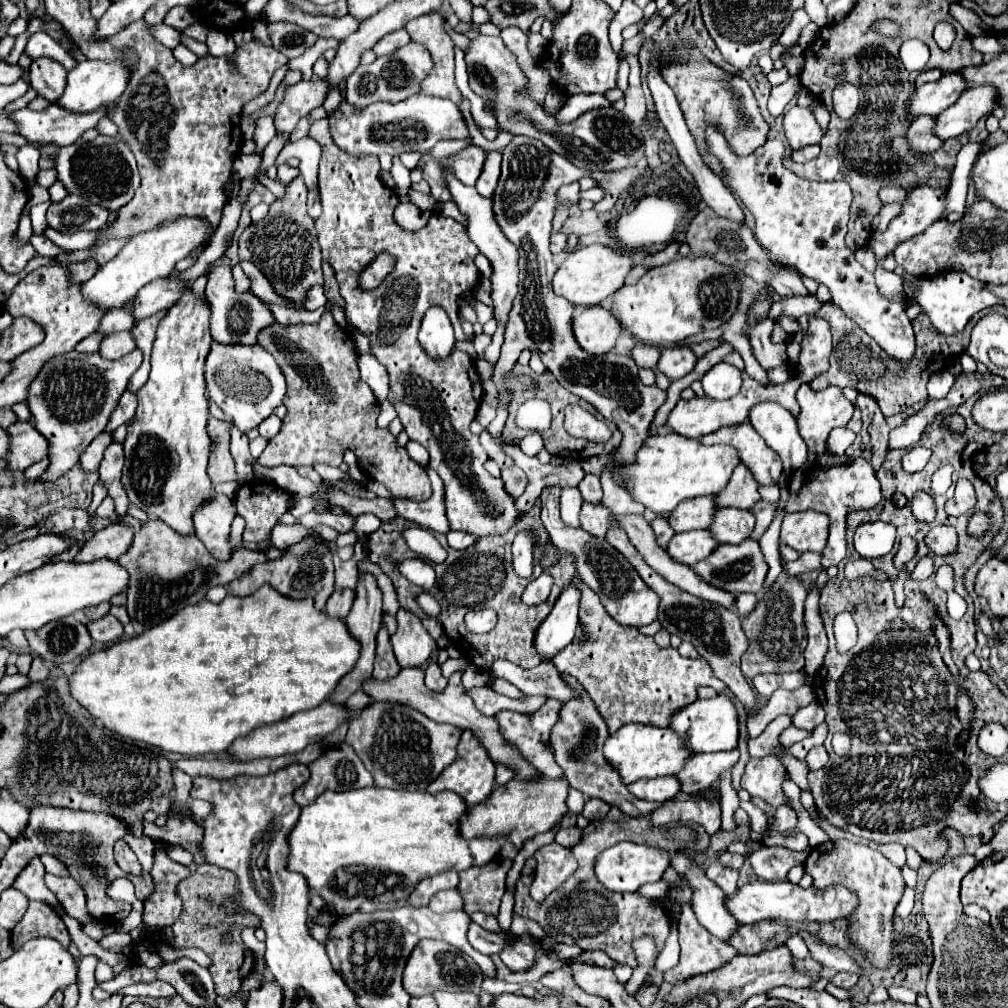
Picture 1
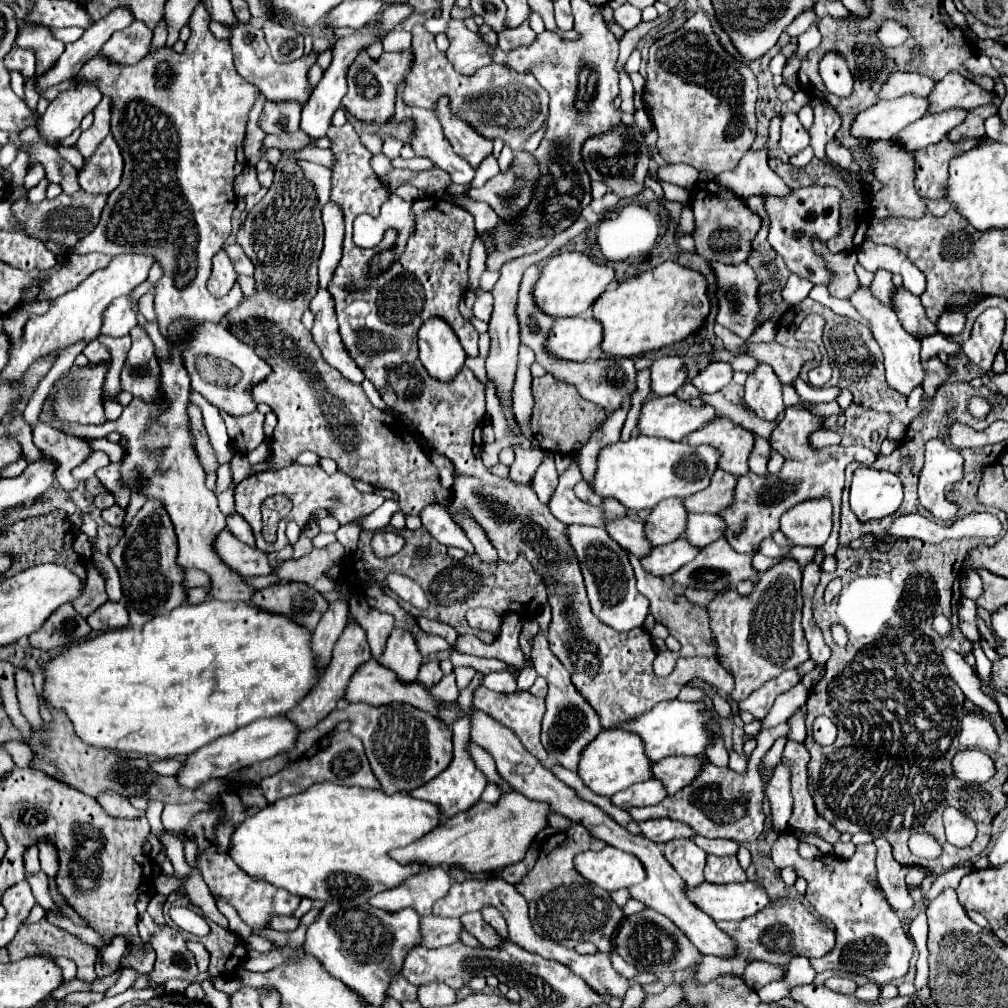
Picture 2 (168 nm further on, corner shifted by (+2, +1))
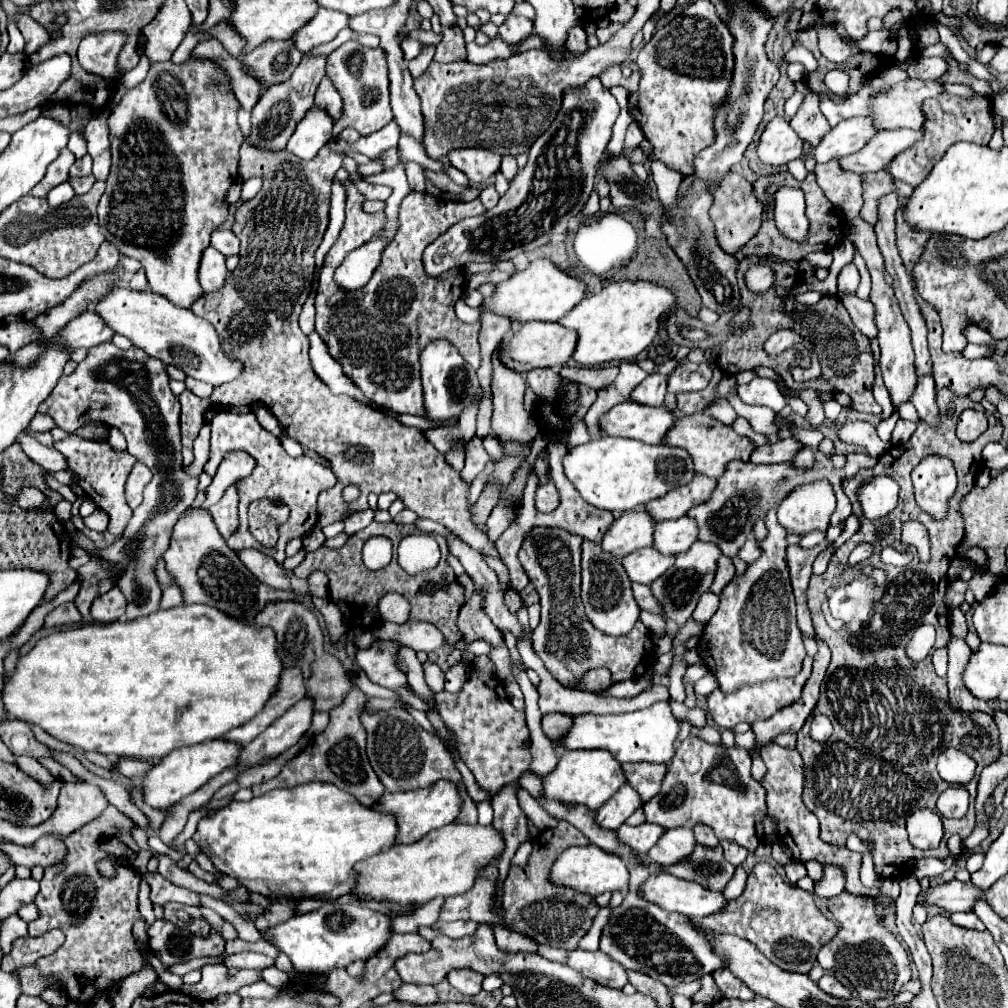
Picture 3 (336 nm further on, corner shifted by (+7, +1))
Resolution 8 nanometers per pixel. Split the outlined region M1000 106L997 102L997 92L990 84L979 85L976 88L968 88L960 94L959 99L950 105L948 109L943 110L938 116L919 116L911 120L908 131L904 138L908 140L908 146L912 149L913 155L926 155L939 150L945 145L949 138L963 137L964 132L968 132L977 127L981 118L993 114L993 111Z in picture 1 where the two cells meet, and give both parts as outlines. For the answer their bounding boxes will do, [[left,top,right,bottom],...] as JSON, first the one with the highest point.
[[933,85,999,142],[904,116,945,155]]

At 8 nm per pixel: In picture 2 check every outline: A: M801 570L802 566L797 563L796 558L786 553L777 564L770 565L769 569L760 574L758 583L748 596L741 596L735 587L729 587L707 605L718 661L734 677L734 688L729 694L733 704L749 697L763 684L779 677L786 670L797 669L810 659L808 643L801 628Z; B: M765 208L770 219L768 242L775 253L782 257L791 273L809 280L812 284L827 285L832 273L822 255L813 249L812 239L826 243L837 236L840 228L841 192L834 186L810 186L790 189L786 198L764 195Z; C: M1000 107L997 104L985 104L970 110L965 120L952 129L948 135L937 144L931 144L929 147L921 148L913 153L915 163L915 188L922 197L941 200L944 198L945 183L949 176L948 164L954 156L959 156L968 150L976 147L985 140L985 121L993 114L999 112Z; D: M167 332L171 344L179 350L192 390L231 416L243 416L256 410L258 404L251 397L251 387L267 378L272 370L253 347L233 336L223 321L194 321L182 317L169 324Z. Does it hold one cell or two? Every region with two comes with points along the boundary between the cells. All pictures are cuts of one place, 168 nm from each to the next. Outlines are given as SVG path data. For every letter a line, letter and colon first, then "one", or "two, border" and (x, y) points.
A: one
B: one
C: two, border (948, 135), (951, 141), (968, 136), (978, 136), (982, 140)
D: one

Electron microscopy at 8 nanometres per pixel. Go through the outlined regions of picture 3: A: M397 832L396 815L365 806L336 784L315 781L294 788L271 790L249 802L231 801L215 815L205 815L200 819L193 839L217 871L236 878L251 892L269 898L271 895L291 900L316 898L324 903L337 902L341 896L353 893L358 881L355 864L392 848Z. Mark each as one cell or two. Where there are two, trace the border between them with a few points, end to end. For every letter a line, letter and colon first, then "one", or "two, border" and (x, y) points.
A: one

